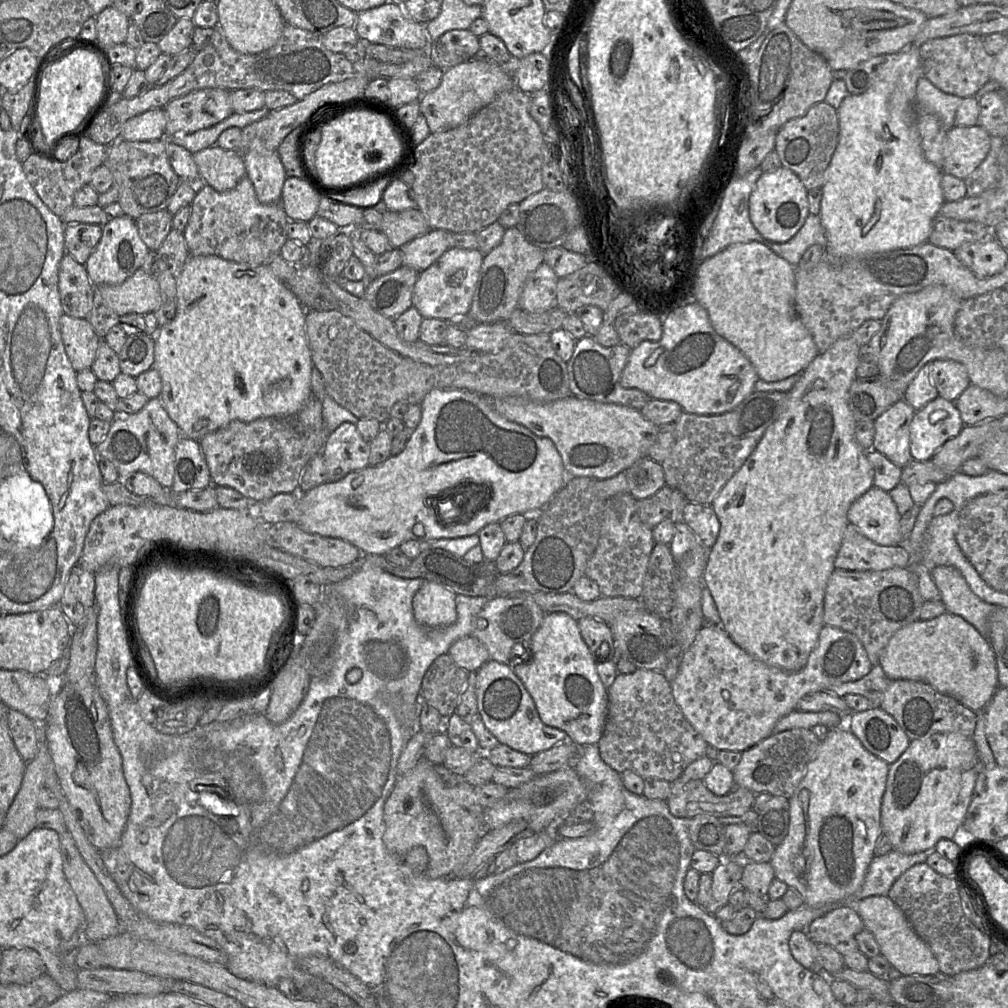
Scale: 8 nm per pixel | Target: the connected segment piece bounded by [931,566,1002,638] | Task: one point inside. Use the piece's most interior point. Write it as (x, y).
(956, 595)

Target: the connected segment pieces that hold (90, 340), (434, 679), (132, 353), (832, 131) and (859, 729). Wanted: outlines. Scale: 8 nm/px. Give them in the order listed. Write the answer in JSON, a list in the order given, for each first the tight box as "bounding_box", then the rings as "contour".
[{"bounding_box":[59,313,100,372],"contour":[[[63,313],[59,319],[61,338],[73,369],[79,372],[91,368],[100,337],[86,318]]]},{"bounding_box":[420,654,468,718],"contour":[[[442,654],[422,679],[420,699],[435,708],[442,718],[448,718],[455,713],[468,677],[468,671],[459,667],[448,654]]]},{"bounding_box":[120,333,155,378],"contour":[[[145,333],[127,336],[120,352],[120,370],[134,378],[153,368],[155,342],[152,336]]]},{"bounding_box":[774,101,839,190],"contour":[[[822,101],[814,104],[804,115],[787,121],[778,131],[774,151],[782,167],[793,171],[807,190],[822,188],[825,172],[839,141],[837,110]]]},{"bounding_box":[845,706,911,765],"contour":[[[879,706],[853,712],[845,722],[845,727],[869,752],[889,765],[897,761],[911,741],[894,718]]]}]

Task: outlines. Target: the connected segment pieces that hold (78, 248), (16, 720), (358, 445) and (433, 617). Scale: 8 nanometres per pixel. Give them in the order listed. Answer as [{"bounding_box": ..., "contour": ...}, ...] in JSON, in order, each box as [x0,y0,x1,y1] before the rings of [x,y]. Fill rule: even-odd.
[{"bounding_box":[65,223,102,265],"contour":[[[90,223],[65,225],[65,250],[78,263],[85,265],[102,237],[102,226]]]},{"bounding_box":[7,709,40,763],"contour":[[[14,709],[8,710],[7,717],[9,731],[17,751],[26,763],[32,761],[38,753],[40,725]]]},{"bounding_box":[322,422,370,482],"contour":[[[344,422],[328,434],[322,455],[328,473],[328,482],[336,482],[348,473],[369,465],[370,443],[365,441],[353,423]]]},{"bounding_box":[412,580,457,628],"contour":[[[425,580],[412,600],[415,620],[427,628],[453,624],[457,619],[456,595],[441,583]]]}]

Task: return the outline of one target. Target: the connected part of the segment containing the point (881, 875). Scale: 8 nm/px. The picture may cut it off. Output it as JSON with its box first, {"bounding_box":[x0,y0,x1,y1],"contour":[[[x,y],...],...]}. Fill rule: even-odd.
{"bounding_box":[849,850,931,903],"contour":[[[892,850],[887,854],[875,856],[868,867],[862,887],[849,903],[869,896],[887,896],[893,883],[907,869],[917,863],[926,863],[929,852],[931,851],[904,854]]]}

